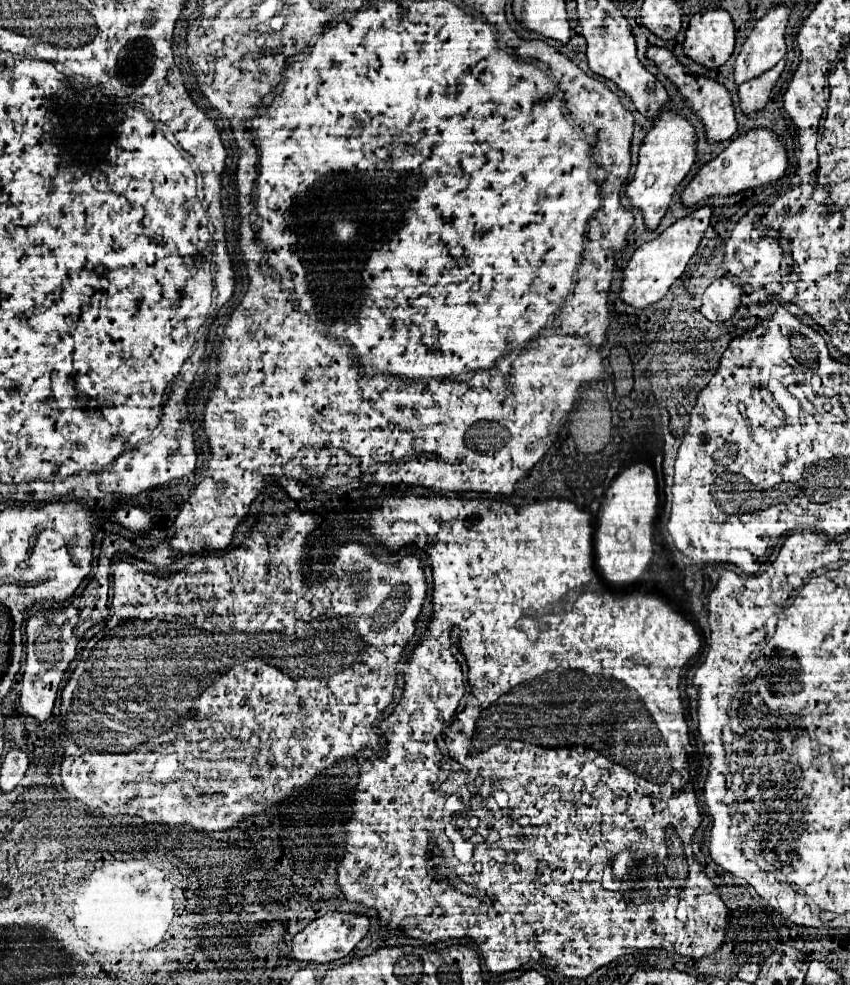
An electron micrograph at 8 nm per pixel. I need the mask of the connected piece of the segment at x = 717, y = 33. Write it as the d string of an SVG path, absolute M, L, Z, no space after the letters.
M723 7L695 13L689 21L683 51L693 61L715 69L723 65L735 47L735 27Z

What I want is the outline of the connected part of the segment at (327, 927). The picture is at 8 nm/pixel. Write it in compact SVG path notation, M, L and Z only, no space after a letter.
M329 911L323 917L313 919L301 933L295 935L293 939L293 959L299 961L313 961L313 963L331 963L337 959L347 957L353 947L367 935L369 931L369 917L359 915L359 913L345 913L345 911Z

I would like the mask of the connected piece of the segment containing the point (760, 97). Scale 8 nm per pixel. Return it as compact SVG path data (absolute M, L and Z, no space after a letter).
M781 59L773 69L761 73L761 77L755 77L753 81L745 81L739 85L739 101L745 113L759 111L767 103L769 93L783 69L785 69L785 59Z

